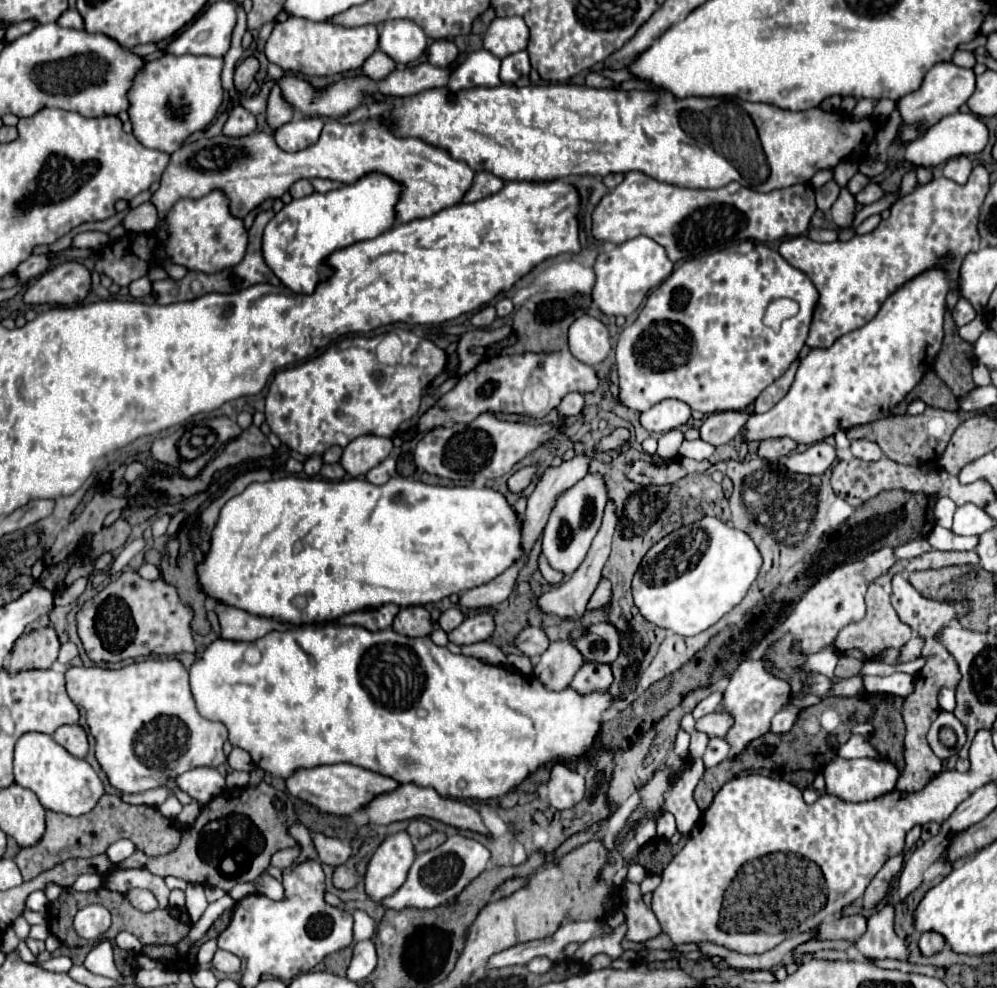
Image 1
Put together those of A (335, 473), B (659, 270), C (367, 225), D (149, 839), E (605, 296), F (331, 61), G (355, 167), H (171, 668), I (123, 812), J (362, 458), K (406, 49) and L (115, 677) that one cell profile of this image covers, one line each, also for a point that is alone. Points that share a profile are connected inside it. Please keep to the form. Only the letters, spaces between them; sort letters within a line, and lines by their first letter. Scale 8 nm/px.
A
B E
C
D I
F
G
H L
J
K

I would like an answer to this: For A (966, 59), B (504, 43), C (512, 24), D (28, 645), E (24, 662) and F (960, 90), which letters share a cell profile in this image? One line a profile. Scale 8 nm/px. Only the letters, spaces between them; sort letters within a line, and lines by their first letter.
A
B C
D E
F

